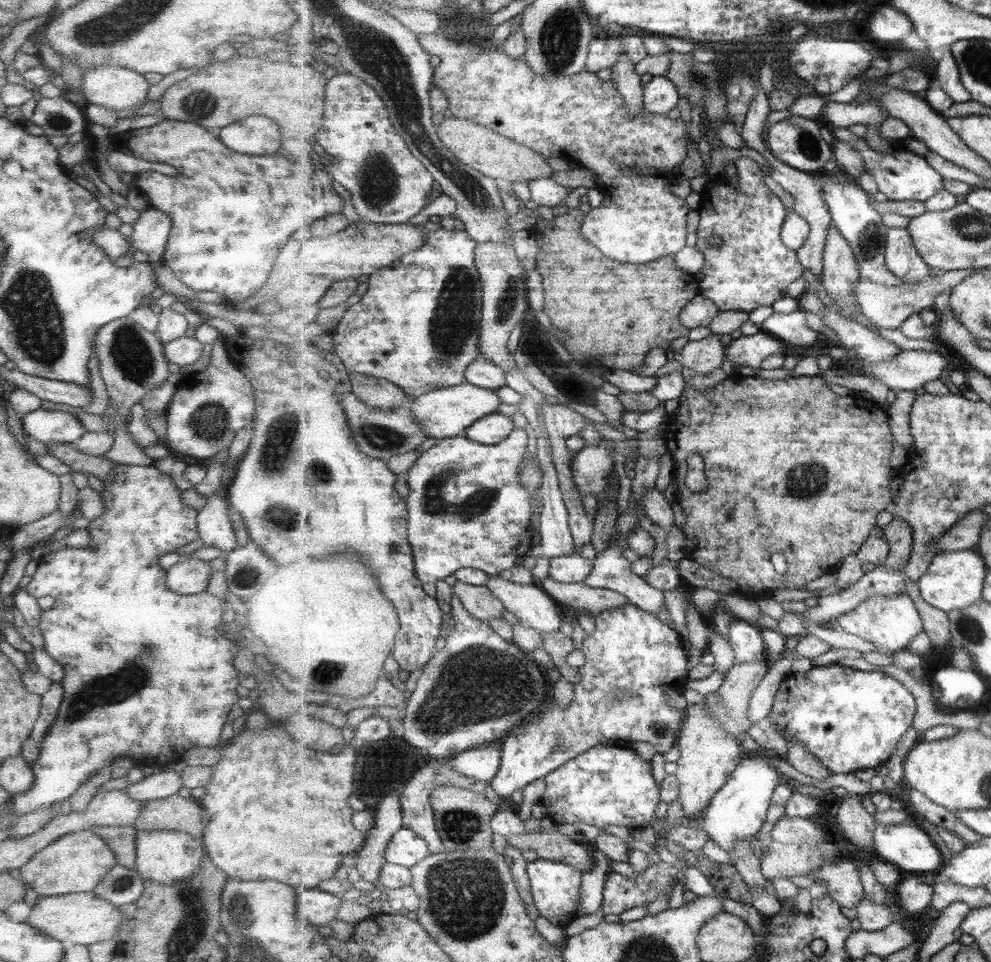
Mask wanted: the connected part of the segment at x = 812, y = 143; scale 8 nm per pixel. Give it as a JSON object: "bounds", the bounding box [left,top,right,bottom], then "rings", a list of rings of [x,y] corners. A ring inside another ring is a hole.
{"bounds":[767,116,834,174],"rings":[[[792,116],[772,124],[767,129],[767,144],[777,155],[777,158],[805,172],[818,174],[823,172],[825,162],[829,162],[834,156],[834,148],[823,140],[821,127],[823,123],[816,118],[809,119],[801,116]]]}

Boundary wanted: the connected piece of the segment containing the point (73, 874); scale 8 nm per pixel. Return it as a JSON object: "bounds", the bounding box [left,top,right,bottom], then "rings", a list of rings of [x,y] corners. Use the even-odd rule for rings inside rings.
{"bounds":[18,830,116,897],"rings":[[[78,830],[52,840],[18,868],[21,880],[29,884],[39,897],[89,892],[116,865],[114,852],[95,833]]]}

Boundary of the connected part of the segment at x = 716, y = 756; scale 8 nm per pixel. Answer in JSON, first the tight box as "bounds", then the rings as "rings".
{"bounds":[675,689,748,821],"rings":[[[687,689],[683,696],[687,702],[687,716],[683,720],[683,728],[678,732],[676,742],[679,750],[679,770],[675,775],[680,782],[680,798],[677,802],[681,804],[685,818],[694,821],[700,817],[702,810],[709,806],[715,794],[727,784],[729,777],[748,754],[737,743],[735,736],[723,730],[713,718],[714,712],[705,695],[699,694],[697,690]]]}

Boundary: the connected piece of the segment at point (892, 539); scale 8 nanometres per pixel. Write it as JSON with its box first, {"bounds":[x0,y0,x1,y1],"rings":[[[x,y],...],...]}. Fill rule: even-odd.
{"bounds":[869,517,914,570],"rings":[[[899,517],[893,518],[882,532],[889,541],[890,555],[882,564],[869,564],[869,569],[877,568],[877,566],[885,565],[887,568],[895,568],[895,570],[903,570],[910,559],[912,546],[914,543],[914,530],[909,526],[907,521]]]}

